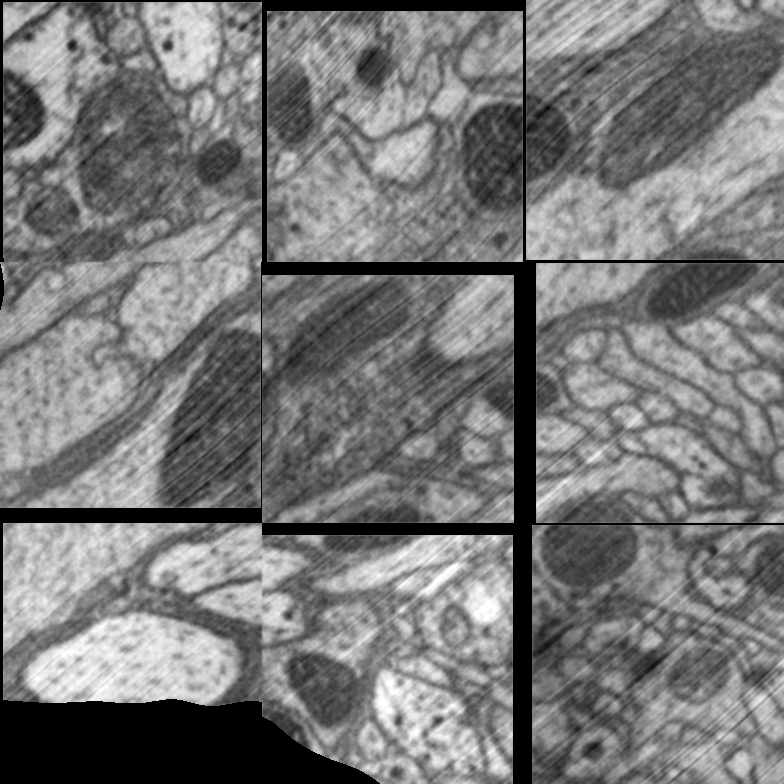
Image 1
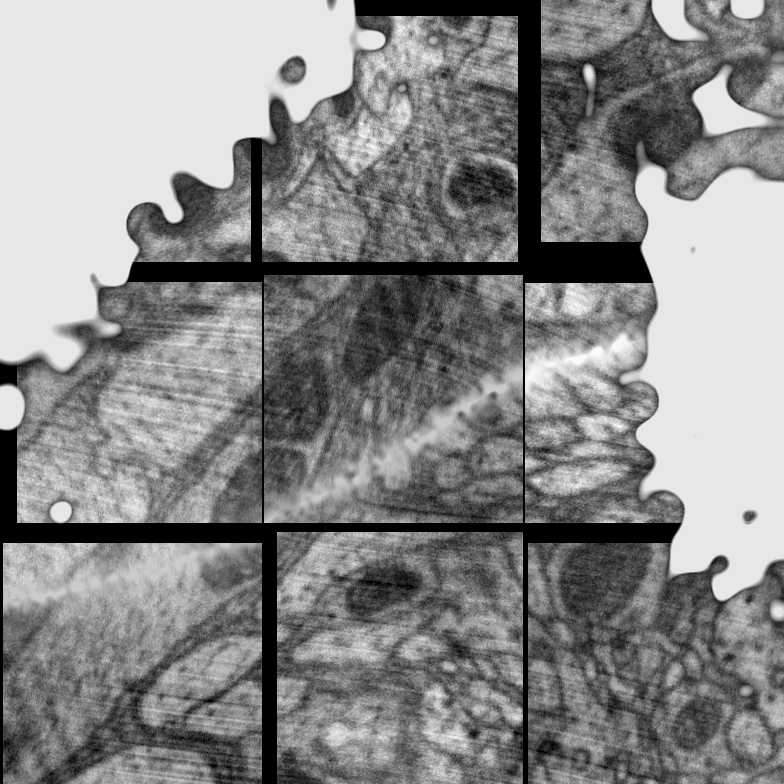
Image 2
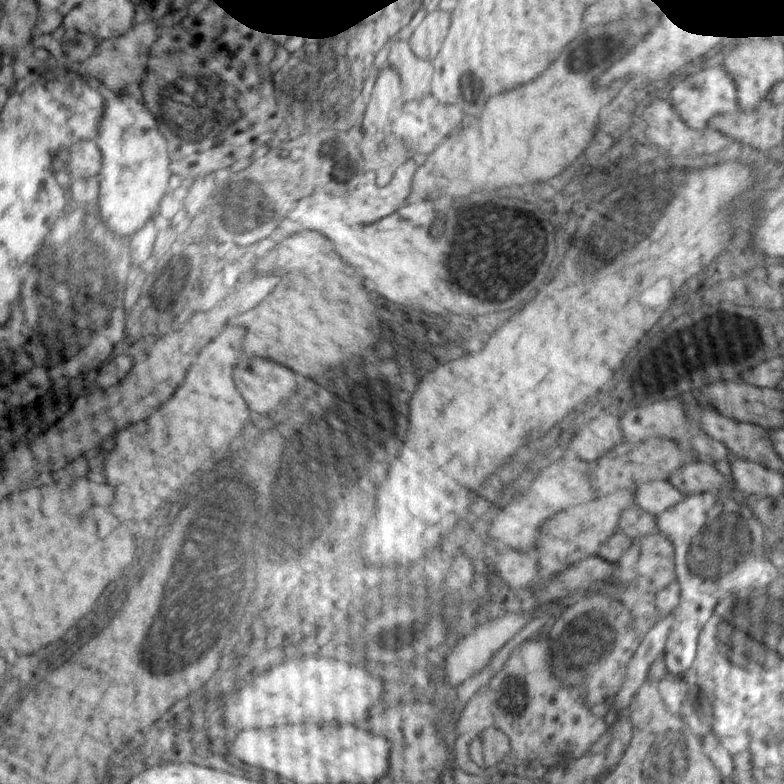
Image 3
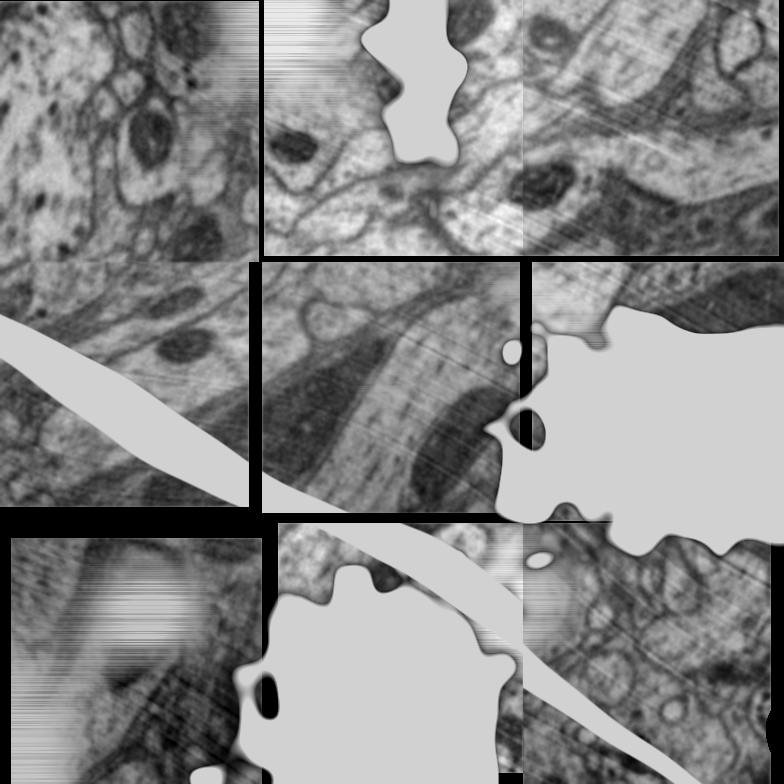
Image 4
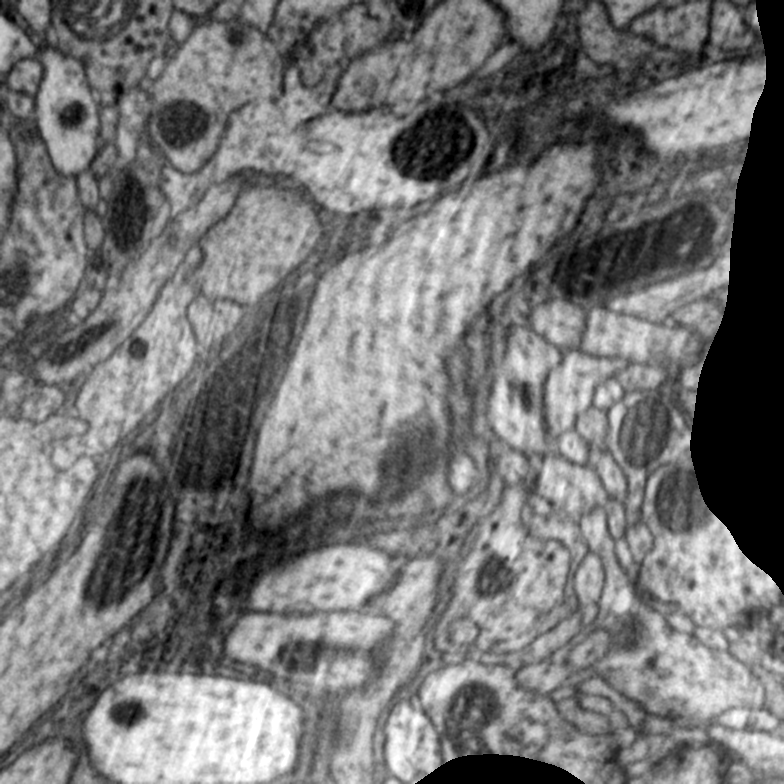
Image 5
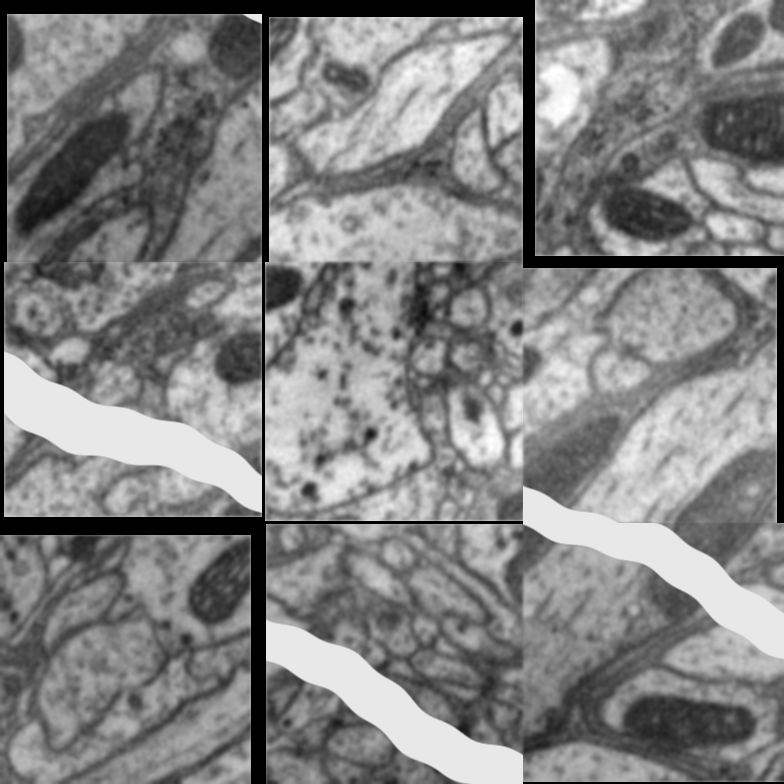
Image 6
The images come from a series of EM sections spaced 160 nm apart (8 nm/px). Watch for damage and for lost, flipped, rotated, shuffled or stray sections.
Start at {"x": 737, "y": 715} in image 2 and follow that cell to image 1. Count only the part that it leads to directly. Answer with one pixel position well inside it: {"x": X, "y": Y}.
{"x": 774, "y": 726}

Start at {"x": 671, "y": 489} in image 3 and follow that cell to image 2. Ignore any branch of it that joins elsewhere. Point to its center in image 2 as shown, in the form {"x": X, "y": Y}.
{"x": 603, "y": 427}

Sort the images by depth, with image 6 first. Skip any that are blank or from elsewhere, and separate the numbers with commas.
6, 4, 5, 3, 1, 2

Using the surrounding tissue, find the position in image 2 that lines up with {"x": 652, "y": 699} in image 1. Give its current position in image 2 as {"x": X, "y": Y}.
{"x": 660, "y": 748}

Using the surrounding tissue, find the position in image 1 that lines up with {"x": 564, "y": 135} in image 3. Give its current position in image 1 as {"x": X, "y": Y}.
{"x": 608, "y": 31}

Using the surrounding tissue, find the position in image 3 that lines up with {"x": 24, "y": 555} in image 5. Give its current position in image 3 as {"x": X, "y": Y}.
{"x": 58, "y": 639}

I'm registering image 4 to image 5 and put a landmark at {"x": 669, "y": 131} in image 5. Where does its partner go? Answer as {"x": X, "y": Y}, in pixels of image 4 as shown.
{"x": 763, "y": 160}

